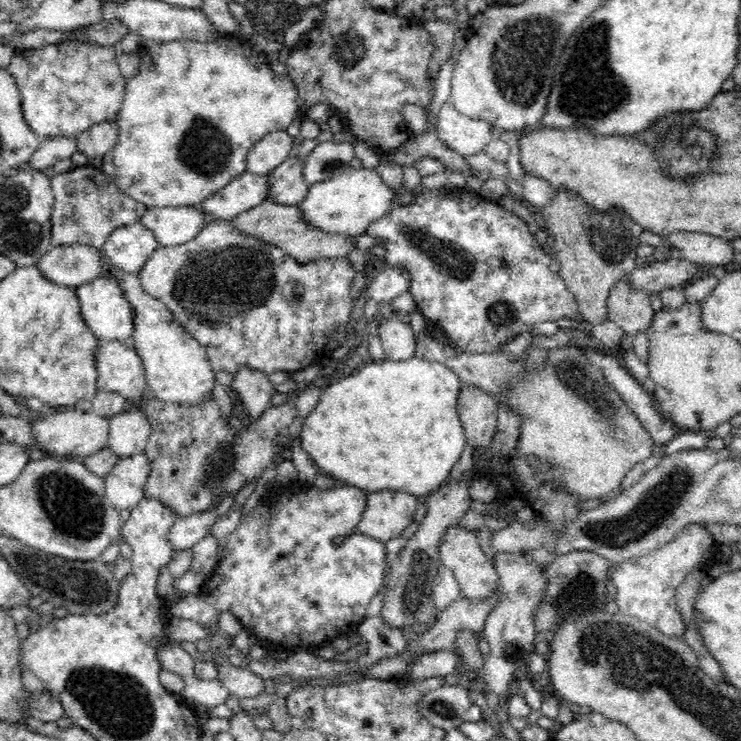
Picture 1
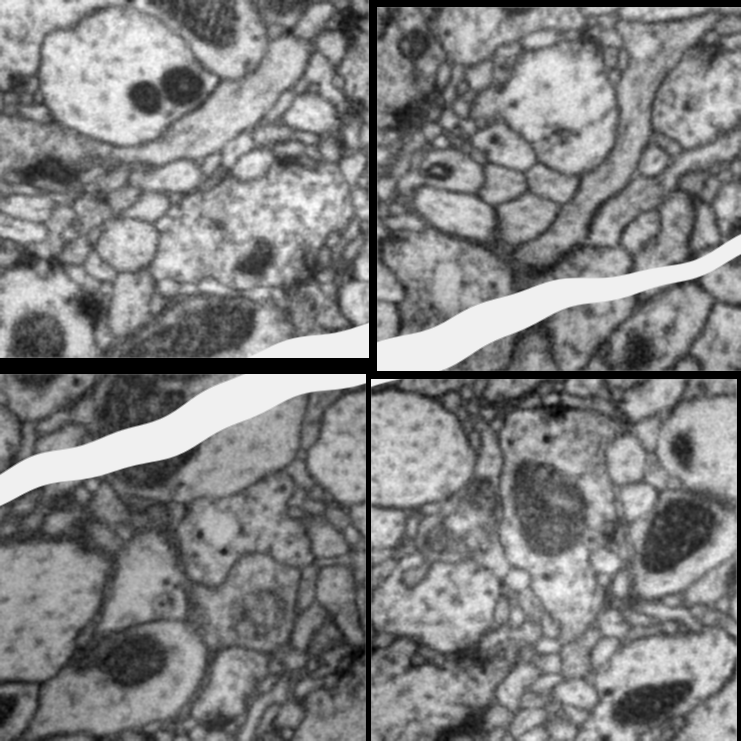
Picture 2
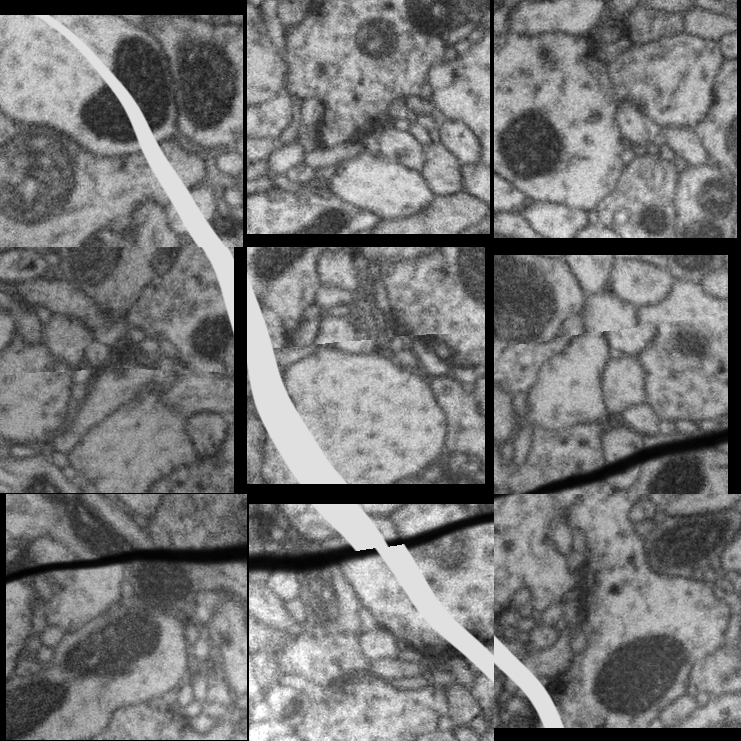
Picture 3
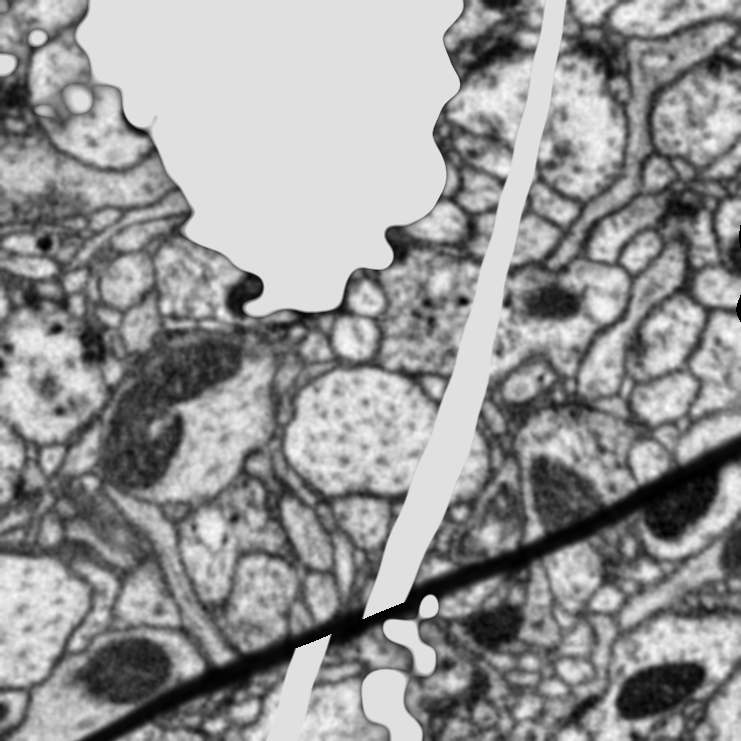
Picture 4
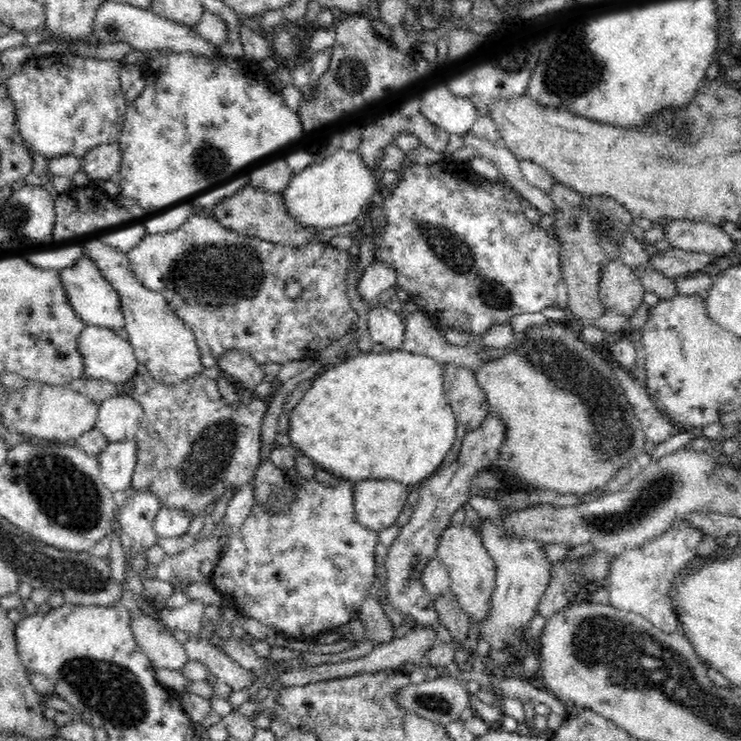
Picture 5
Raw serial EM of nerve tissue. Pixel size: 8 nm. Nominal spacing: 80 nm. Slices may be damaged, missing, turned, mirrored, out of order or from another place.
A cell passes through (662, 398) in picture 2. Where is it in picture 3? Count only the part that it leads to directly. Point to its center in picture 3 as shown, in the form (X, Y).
(623, 380)

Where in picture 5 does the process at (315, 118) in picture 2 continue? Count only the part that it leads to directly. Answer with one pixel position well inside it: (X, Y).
(456, 114)

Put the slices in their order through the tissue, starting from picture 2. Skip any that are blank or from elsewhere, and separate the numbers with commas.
2, 4, 5, 1, 3

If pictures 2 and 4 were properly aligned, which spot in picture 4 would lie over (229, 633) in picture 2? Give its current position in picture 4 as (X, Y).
(231, 648)

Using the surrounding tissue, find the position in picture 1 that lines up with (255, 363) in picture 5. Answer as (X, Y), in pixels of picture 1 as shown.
(258, 372)

